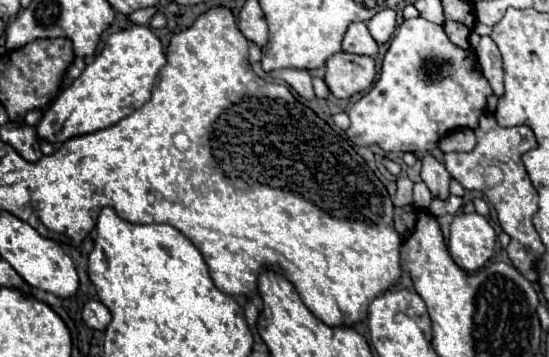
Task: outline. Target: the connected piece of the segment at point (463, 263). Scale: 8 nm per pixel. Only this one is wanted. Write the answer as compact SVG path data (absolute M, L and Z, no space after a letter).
M460 213L450 225L448 247L452 259L466 271L478 271L492 257L496 233L480 213Z

